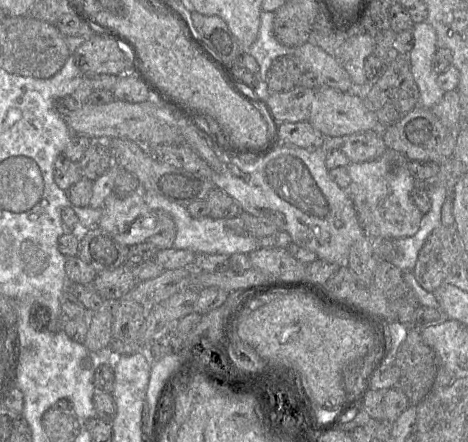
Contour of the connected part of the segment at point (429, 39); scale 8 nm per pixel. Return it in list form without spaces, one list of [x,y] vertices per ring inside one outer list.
[[[426,21],[414,24],[412,33],[414,46],[408,60],[420,93],[419,105],[430,109],[445,93],[438,85],[439,74],[433,67],[433,58],[438,50],[437,35],[434,27]]]

